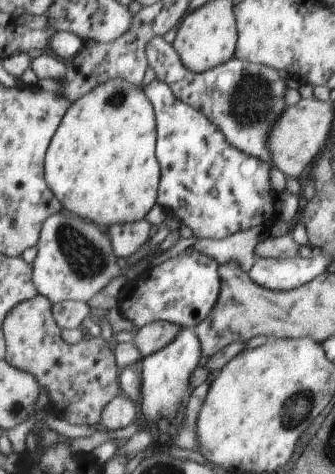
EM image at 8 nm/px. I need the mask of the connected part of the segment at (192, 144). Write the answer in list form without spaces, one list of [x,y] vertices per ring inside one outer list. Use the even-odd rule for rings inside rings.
[[[156,79],[143,88],[156,118],[155,156],[160,165],[157,204],[176,217],[198,238],[219,240],[236,233],[238,211],[242,219],[252,219],[252,203],[258,211],[268,207],[272,163],[248,155],[233,145],[201,111],[174,97],[172,89]]]

